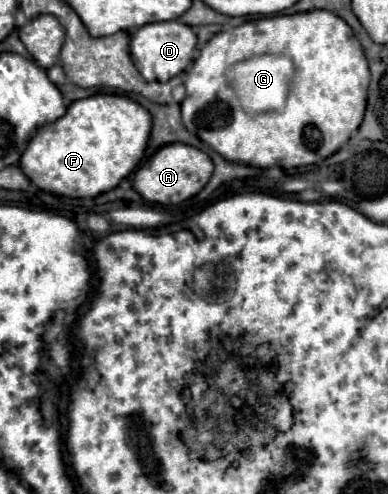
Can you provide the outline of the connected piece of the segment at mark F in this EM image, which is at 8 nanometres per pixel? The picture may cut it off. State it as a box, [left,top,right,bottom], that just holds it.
[20,95,152,197]

